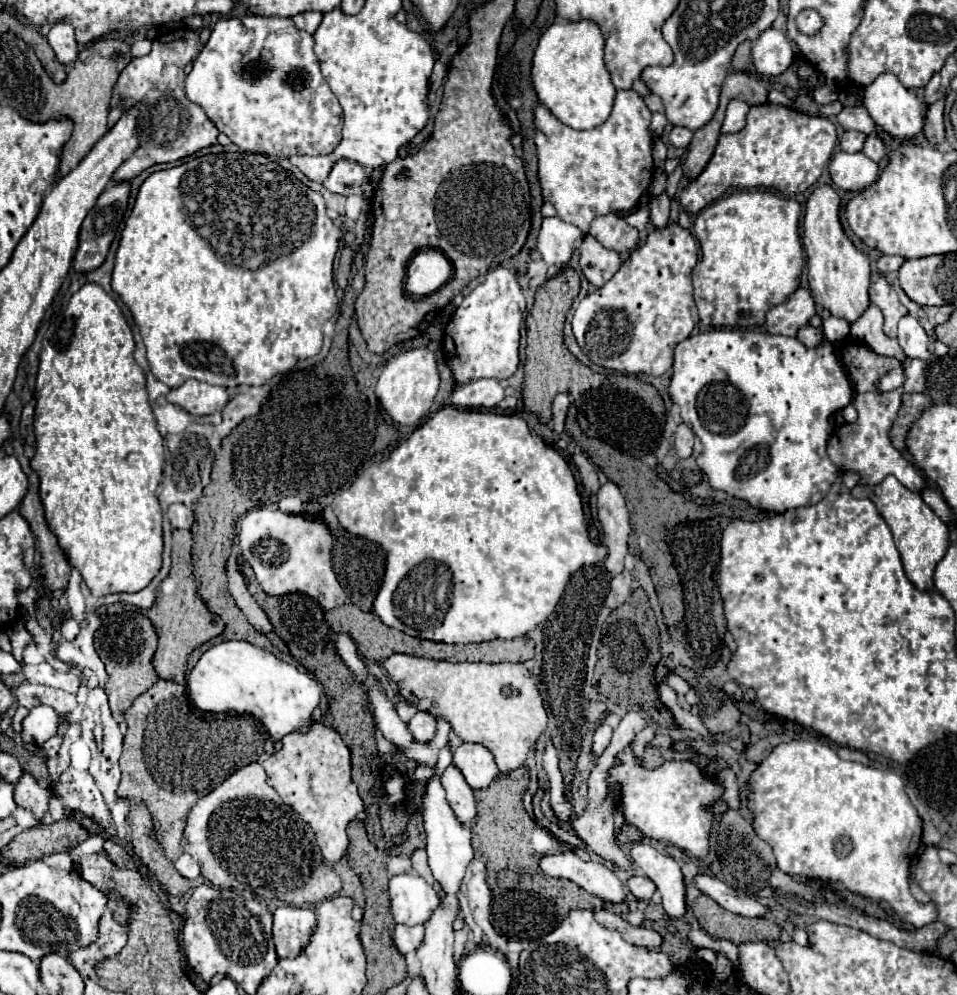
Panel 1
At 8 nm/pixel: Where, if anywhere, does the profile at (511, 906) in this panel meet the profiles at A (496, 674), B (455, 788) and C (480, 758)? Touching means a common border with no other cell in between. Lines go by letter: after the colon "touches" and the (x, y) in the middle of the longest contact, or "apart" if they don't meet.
A: touches (511, 770)
B: touches (475, 807)
C: touches (487, 786)

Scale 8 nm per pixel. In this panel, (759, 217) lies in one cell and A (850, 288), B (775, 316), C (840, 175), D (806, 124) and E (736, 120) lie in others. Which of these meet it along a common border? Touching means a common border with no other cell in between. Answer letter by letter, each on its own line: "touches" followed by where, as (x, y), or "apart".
A: touches (804, 253)
B: touches (781, 302)
C: apart
D: touches (768, 189)
E: apart

